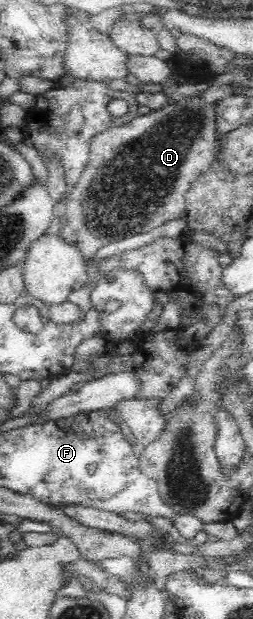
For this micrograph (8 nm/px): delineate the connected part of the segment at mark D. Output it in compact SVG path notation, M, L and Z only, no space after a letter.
M201 94L179 96L174 103L152 109L150 113L139 115L124 125L107 126L94 134L90 139L89 164L65 205L69 220L60 227L61 236L73 241L81 249L82 256L89 261L95 257L98 249L113 241L149 232L170 219L183 217L188 185L210 167L219 151L217 107L217 101L206 103Z

